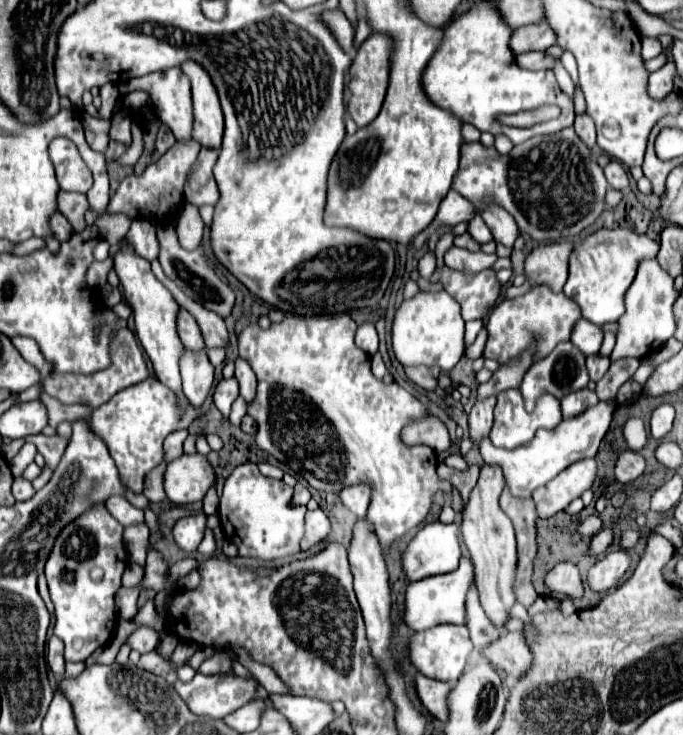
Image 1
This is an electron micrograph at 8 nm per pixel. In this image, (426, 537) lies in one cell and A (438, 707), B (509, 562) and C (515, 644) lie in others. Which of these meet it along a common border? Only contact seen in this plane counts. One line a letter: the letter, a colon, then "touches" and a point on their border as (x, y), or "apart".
A: apart
B: touches (459, 531)
C: apart

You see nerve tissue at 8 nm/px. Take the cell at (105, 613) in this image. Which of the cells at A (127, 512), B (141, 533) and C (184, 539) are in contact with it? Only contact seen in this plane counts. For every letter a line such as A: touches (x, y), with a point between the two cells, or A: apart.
A: touches (113, 516)
B: touches (125, 545)
C: apart

